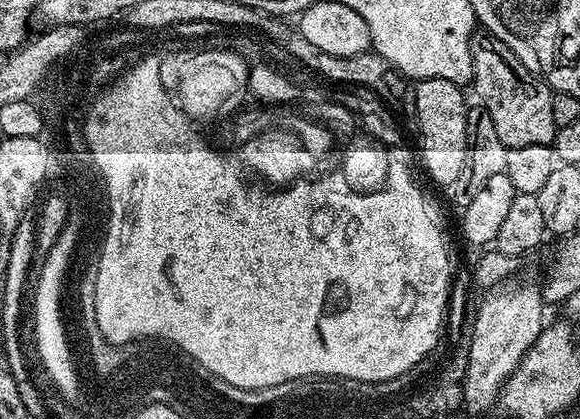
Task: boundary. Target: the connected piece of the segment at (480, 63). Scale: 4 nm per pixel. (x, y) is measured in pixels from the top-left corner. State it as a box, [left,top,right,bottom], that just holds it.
[471,32,559,148]

